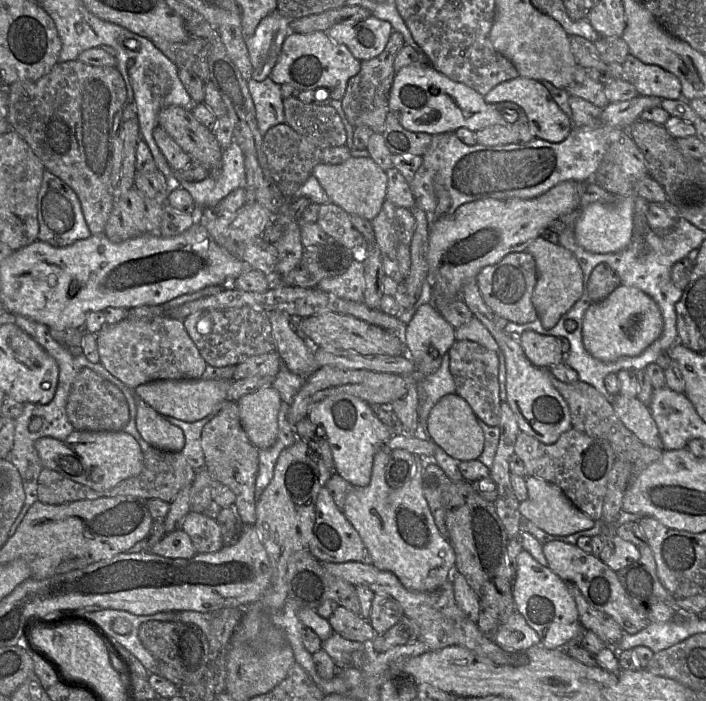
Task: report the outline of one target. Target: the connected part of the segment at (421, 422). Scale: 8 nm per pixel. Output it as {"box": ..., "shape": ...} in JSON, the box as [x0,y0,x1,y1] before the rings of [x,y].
{"box":[416,352,455,437],"shape":[[[446,352],[439,367],[416,382],[418,392],[418,427],[416,437],[427,434],[427,418],[431,408],[446,394],[455,394],[455,384],[449,371],[449,354]]]}

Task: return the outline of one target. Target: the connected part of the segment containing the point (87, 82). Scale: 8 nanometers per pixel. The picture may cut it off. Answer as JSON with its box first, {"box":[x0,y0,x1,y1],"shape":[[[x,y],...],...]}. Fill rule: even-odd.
{"box":[6,60,127,234],"shape":[[[79,60],[57,62],[48,73],[35,81],[9,85],[6,121],[31,148],[47,171],[65,182],[81,203],[85,222],[93,234],[104,233],[114,204],[111,175],[117,121],[127,103],[127,88],[116,67],[93,66]]]}

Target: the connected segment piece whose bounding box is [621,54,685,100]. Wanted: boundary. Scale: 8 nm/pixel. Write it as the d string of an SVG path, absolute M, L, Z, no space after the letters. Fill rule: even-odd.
M630 54L621 65L622 79L635 87L638 96L685 100L681 95L678 78L659 66L644 64Z

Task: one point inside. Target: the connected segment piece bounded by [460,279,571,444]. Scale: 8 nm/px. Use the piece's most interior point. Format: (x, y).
(540, 411)

